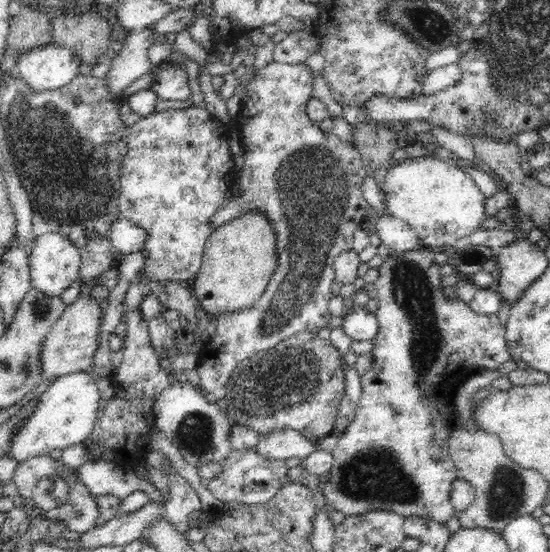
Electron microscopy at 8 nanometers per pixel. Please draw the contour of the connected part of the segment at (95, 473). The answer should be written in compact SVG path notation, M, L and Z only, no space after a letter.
M92 462L75 470L80 482L90 490L92 496L114 495L124 501L132 493L142 491L151 501L164 505L166 500L149 480L138 479L135 470L117 467L111 462Z

